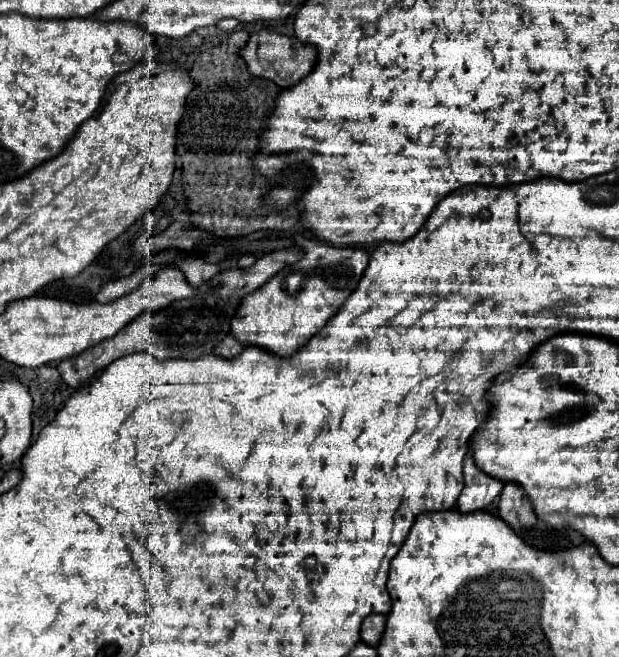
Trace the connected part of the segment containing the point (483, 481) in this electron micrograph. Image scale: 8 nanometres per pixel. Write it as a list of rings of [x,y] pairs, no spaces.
[[[468,450],[466,458],[464,458],[464,490],[458,498],[458,508],[460,512],[476,512],[476,510],[484,510],[492,504],[492,500],[502,492],[502,482],[492,478],[490,474],[482,472],[474,458],[472,458],[472,450]]]

